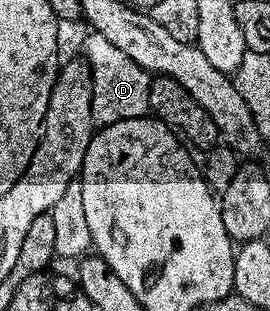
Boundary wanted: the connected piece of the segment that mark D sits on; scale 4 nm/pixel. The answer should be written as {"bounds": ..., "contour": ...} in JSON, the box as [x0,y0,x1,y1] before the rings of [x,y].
{"bounds":[83,32,150,126],"contour":[[[90,32],[85,41],[83,60],[89,66],[89,77],[93,81],[93,98],[91,99],[91,115],[94,126],[114,125],[123,119],[144,117],[149,113],[150,74],[145,72],[135,59],[123,55],[119,47],[107,43],[103,35]]]}

